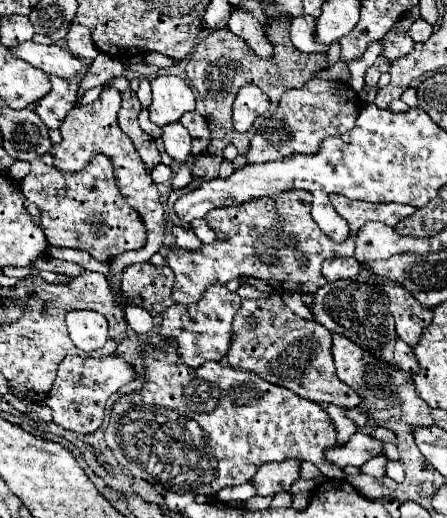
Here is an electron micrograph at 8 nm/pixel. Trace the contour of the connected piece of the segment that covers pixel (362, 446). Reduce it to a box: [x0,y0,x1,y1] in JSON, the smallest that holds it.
[326,432,382,468]

